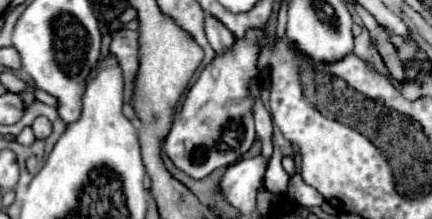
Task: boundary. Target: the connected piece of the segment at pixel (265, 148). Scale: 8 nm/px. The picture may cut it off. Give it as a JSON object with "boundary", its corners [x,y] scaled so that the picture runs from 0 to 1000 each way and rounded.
{"boundary":[[[588,388],[588,443],[593,443],[593,489],[588,489],[593,607],[597,607],[597,635],[602,635],[602,653],[606,653],[606,717],[616,726],[616,744],[625,744],[630,689],[634,689],[634,653],[630,653],[634,562],[630,562],[630,525],[611,498],[611,470],[606,470],[606,452],[602,452],[602,425],[597,425],[597,397],[593,397],[593,388]]]}

